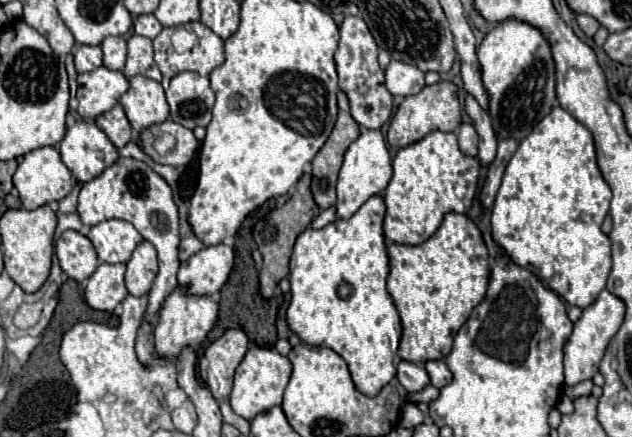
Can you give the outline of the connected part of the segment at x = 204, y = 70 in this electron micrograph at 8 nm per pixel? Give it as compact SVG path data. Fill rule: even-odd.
M193 21L189 25L185 25L185 29L193 31L193 47L185 49L185 51L177 51L173 47L173 33L177 31L175 27L165 27L155 39L153 39L153 49L155 49L155 63L161 71L163 77L171 79L175 77L177 73L183 73L183 71L195 71L203 77L207 77L215 67L219 67L225 57L223 57L223 39L217 37L209 27L205 27L201 21Z

